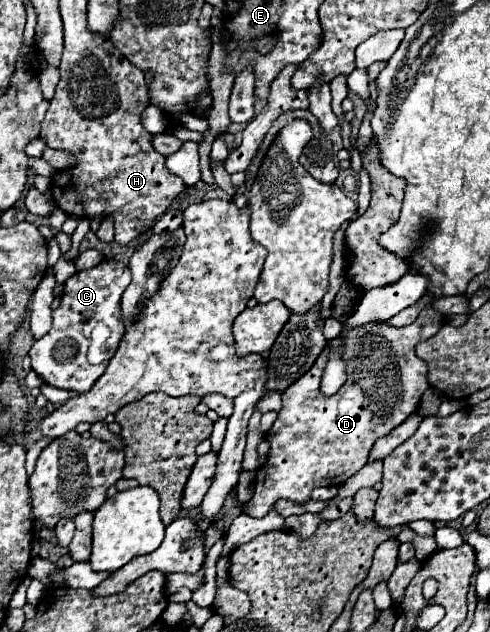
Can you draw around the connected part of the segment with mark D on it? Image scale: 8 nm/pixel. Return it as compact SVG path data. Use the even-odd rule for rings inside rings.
M430 306L430 308L424 308L418 314L418 318L408 326L398 328L398 326L390 326L388 322L378 322L378 324L364 324L356 330L346 330L344 362L346 362L348 380L332 398L320 394L320 378L328 362L328 346L326 346L324 354L320 354L320 358L314 362L308 374L304 374L304 378L300 378L298 382L288 386L288 390L282 392L282 410L272 430L268 430L266 434L266 440L270 444L268 458L266 458L266 464L260 466L256 472L254 496L246 504L246 514L254 518L262 518L270 512L272 504L278 498L286 498L296 504L306 504L310 500L310 492L316 486L340 486L352 474L356 474L368 462L368 454L374 442L390 434L418 408L420 398L430 384L426 380L426 372L428 372L426 362L422 362L414 354L414 346L422 340L432 338L440 330L442 322L444 322L442 314Z

